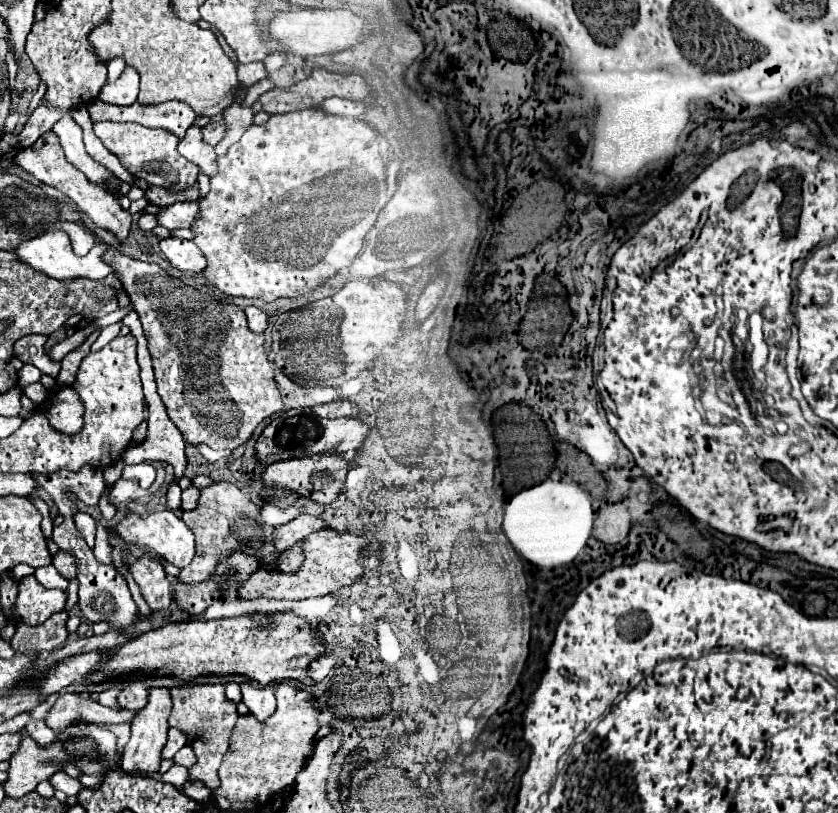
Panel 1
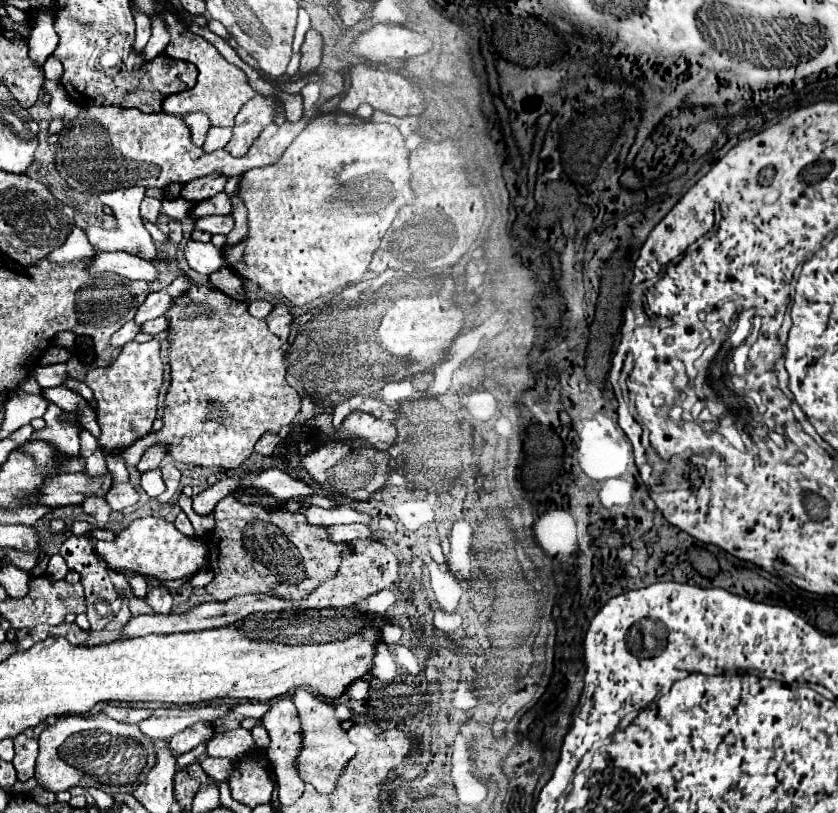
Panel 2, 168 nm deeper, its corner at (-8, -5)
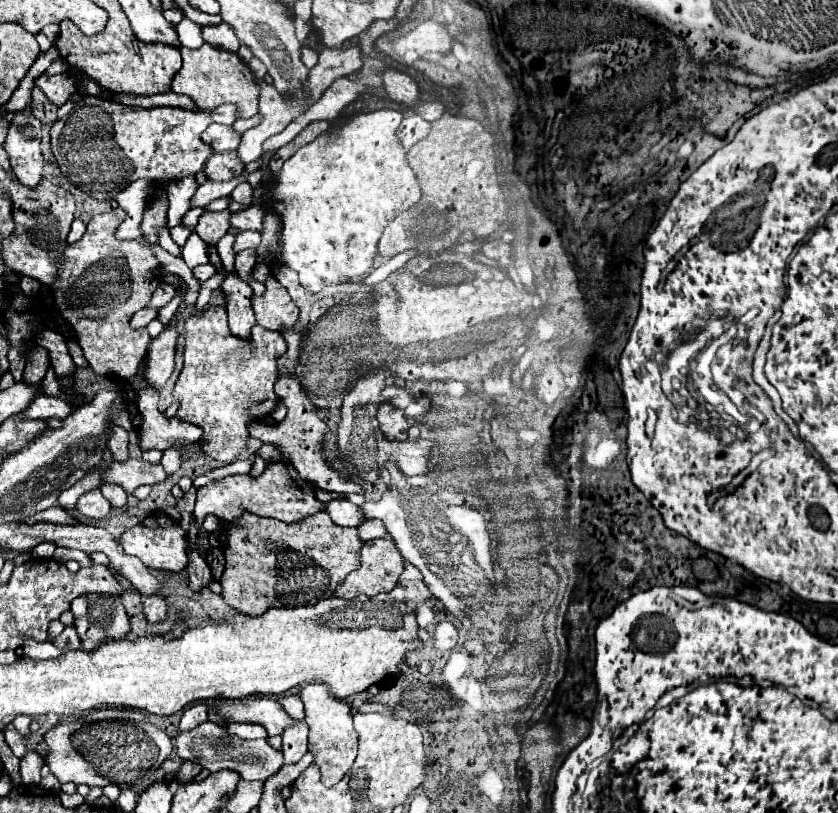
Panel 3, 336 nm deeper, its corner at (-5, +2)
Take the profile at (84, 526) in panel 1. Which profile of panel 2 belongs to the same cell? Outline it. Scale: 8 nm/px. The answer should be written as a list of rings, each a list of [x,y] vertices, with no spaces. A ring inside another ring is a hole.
[[[153,516],[131,522],[125,530],[117,534],[113,542],[99,540],[95,544],[95,550],[111,570],[133,570],[145,576],[153,576],[157,580],[179,580],[193,576],[207,566],[207,558],[209,558],[207,546],[201,538],[185,536],[175,528],[173,522]]]

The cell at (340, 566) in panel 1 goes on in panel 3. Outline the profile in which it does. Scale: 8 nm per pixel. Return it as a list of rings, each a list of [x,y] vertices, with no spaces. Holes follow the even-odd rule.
[[[374,539],[364,543],[362,565],[346,577],[336,589],[336,597],[354,599],[358,595],[374,597],[384,591],[392,591],[404,571],[404,559],[392,539]]]

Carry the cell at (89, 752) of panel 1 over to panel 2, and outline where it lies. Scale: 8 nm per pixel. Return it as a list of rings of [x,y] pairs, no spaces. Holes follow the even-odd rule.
[[[103,712],[85,714],[85,716],[59,716],[53,726],[47,726],[39,736],[39,756],[35,764],[35,780],[43,790],[63,792],[73,786],[95,786],[111,796],[127,792],[131,794],[147,776],[149,768],[155,764],[153,740],[143,736],[137,726],[117,722],[107,718]]]

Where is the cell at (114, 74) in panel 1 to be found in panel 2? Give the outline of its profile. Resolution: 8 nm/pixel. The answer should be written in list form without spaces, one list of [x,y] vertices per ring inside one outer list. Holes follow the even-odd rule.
[[[137,14],[135,24],[137,24],[137,38],[135,38],[133,48],[135,48],[135,52],[143,52],[147,40],[151,36],[151,20],[147,16],[143,16],[143,14]]]

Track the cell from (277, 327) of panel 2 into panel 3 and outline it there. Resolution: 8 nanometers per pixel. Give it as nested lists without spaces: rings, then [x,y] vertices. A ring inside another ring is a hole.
[[[270,275],[264,281],[264,285],[266,285],[264,295],[252,297],[252,307],[258,325],[276,331],[282,327],[294,327],[294,323],[298,321],[298,307],[294,305],[286,289],[274,275]]]

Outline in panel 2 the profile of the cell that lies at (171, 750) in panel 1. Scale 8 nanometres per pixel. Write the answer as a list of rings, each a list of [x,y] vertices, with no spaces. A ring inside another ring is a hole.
[[[197,722],[197,724],[185,728],[183,732],[179,732],[177,736],[173,736],[171,742],[169,742],[169,746],[171,746],[177,754],[185,754],[185,752],[193,750],[195,746],[211,740],[213,734],[215,734],[215,732],[213,732],[213,728],[211,728],[209,724]]]

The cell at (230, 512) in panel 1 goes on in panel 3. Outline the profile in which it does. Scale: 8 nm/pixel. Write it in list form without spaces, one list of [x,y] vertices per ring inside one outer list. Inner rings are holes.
[[[244,513],[240,519],[226,523],[224,529],[228,535],[224,541],[226,567],[220,579],[222,597],[226,605],[250,617],[258,617],[272,607],[314,605],[334,597],[334,589],[352,569],[358,569],[358,549],[364,545],[356,529],[336,525],[328,513],[292,525]]]

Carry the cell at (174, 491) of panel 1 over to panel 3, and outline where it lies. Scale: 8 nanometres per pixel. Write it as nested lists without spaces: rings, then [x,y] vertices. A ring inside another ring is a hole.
[[[188,547],[188,555],[190,555],[190,563],[188,563],[188,577],[190,577],[190,589],[194,593],[198,593],[200,589],[208,587],[212,575],[210,575],[210,567],[208,563],[198,555],[196,549]]]

